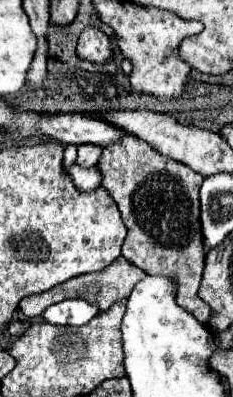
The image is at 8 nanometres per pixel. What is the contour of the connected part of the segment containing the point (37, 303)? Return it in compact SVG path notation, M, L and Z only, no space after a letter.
M118 256L108 268L100 270L100 272L94 272L94 274L82 274L78 278L70 278L68 282L64 284L58 284L54 288L50 288L48 292L42 292L42 294L36 294L36 296L28 296L20 302L20 310L24 312L26 318L38 318L48 306L56 304L56 302L62 302L66 298L82 298L86 302L94 302L98 306L100 312L106 312L112 304L120 302L120 300L126 300L132 292L132 288L136 286L136 282L140 282L142 278L146 276L144 270L138 270L138 266L134 266L132 262L128 262L126 258Z

